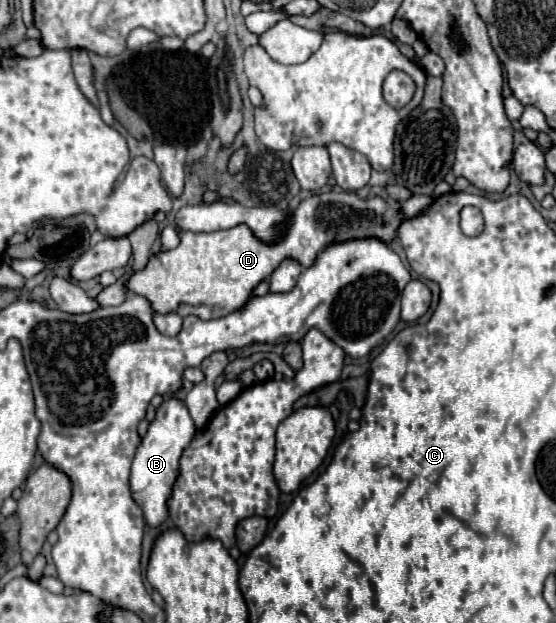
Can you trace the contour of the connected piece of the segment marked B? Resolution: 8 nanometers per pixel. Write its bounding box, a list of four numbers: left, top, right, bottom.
[130,396,196,526]

